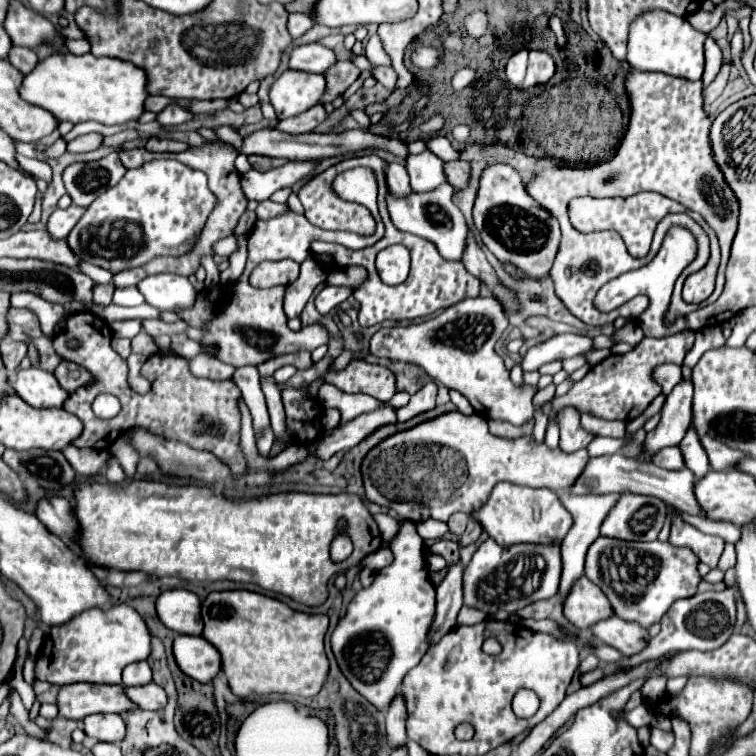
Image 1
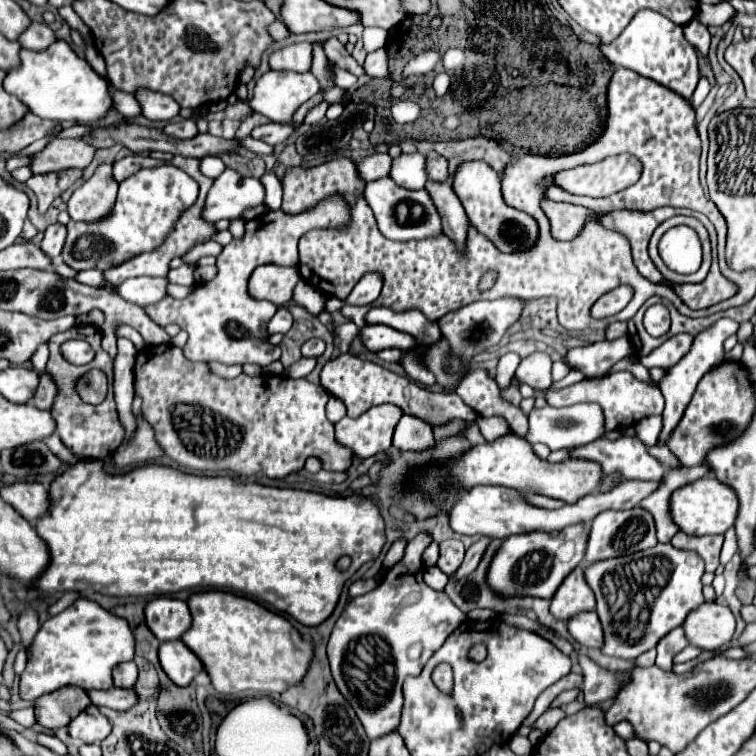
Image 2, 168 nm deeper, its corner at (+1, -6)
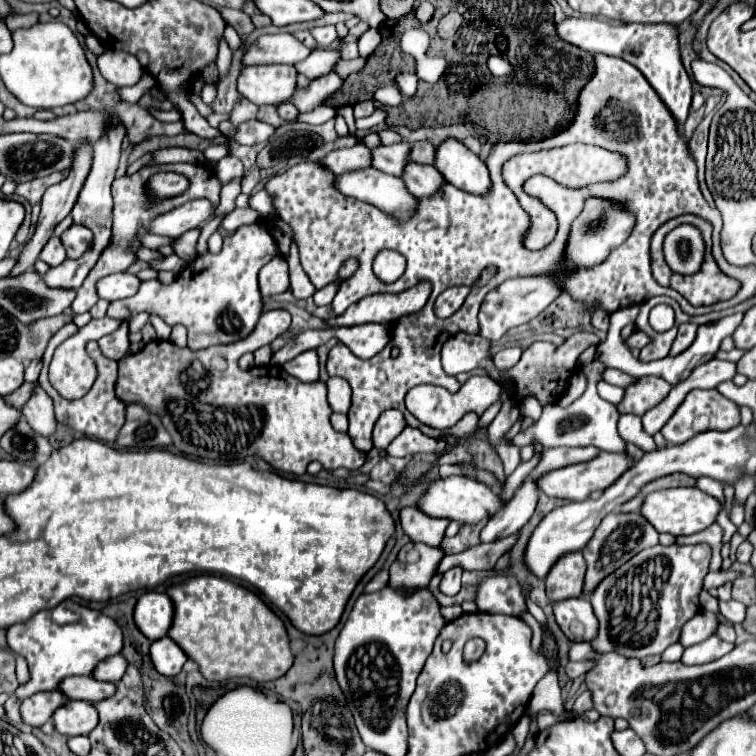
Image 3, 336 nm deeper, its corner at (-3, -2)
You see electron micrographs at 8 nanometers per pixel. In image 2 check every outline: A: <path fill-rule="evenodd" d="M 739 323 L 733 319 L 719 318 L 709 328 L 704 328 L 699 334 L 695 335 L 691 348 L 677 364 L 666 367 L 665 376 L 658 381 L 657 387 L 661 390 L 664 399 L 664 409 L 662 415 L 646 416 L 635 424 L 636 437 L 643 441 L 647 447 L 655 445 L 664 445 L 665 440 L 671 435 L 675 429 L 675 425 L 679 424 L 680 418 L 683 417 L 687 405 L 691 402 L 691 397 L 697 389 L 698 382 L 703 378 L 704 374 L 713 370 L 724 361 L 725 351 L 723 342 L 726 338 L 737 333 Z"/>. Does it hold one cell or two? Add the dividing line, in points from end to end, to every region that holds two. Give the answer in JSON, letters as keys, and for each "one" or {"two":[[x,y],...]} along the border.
{"A":{"two":[[662,415],[662,428],[658,436],[658,444]]}}

